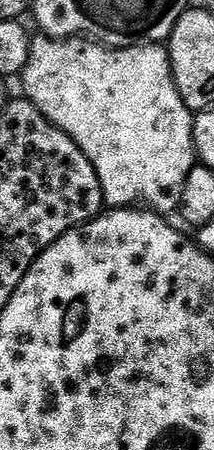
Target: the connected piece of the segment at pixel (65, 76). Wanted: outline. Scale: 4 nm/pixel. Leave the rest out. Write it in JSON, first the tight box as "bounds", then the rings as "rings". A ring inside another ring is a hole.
{"bounds":[21,36,197,216],"rings":[[[39,36],[32,41],[29,60],[24,68],[21,81],[22,92],[25,98],[31,101],[40,112],[59,130],[64,130],[70,138],[85,152],[85,156],[93,164],[97,176],[101,180],[103,200],[111,208],[135,208],[143,207],[160,215],[167,216],[179,209],[179,197],[183,191],[185,180],[189,172],[196,166],[197,159],[194,148],[194,124],[193,111],[181,100],[181,96],[175,87],[175,77],[171,71],[170,53],[162,45],[157,46],[130,46],[124,50],[112,50],[109,46],[101,46],[98,42],[90,40],[56,40],[46,36]]]}

